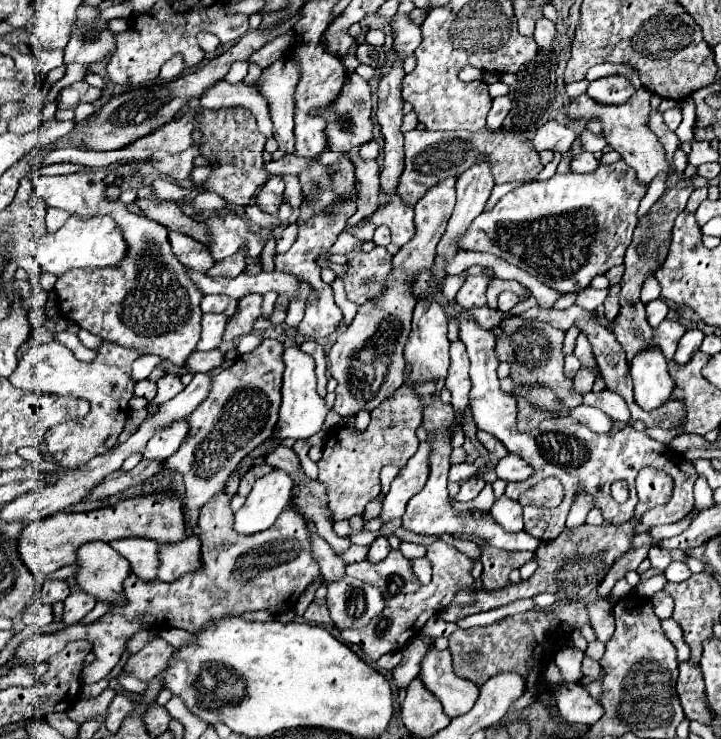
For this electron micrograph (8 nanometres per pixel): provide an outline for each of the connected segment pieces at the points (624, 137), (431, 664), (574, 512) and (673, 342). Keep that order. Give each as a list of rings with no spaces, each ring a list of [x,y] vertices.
[[[639,88],[629,102],[619,104],[619,106],[601,106],[599,102],[591,102],[591,98],[587,98],[587,94],[581,94],[577,98],[571,98],[565,104],[565,114],[569,120],[579,120],[579,118],[585,118],[585,122],[601,120],[603,138],[607,140],[611,150],[617,150],[621,154],[621,158],[637,172],[639,182],[649,184],[659,172],[669,172],[665,150],[663,150],[661,142],[657,140],[655,132],[647,128],[647,118],[651,114],[649,100],[651,100],[651,92],[647,92],[645,88]]]
[[[429,646],[427,654],[423,656],[419,678],[423,686],[439,698],[449,718],[469,712],[479,694],[479,688],[473,682],[455,676],[449,650],[437,650],[435,646]]]
[[[579,494],[575,498],[575,504],[571,506],[571,512],[567,516],[567,528],[577,528],[581,524],[585,524],[585,518],[587,518],[587,512],[593,508],[593,500],[587,498],[587,494]]]
[[[663,320],[657,326],[657,346],[661,348],[661,352],[667,360],[673,358],[683,334],[685,334],[685,326],[677,320]]]

